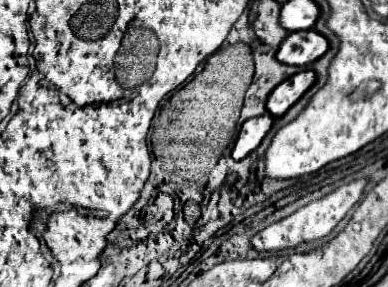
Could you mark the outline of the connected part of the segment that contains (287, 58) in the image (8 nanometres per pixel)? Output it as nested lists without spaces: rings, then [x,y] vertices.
[[[301,30],[291,32],[279,46],[275,58],[281,64],[289,66],[309,66],[317,58],[321,58],[327,52],[327,40],[317,34],[315,30]]]

